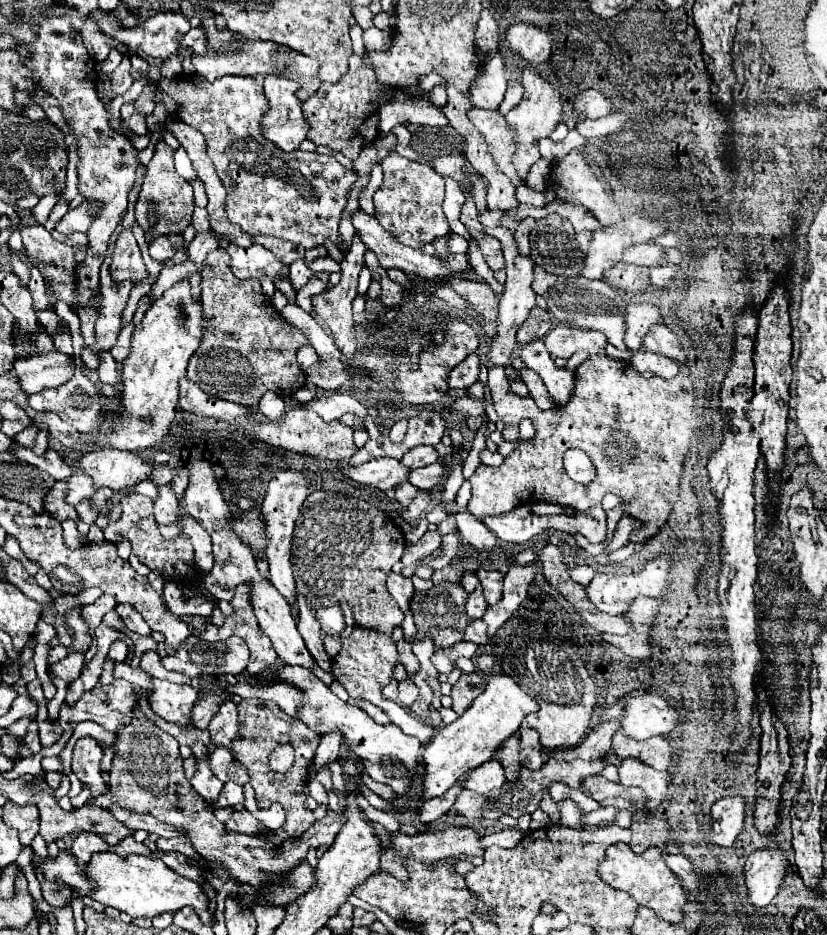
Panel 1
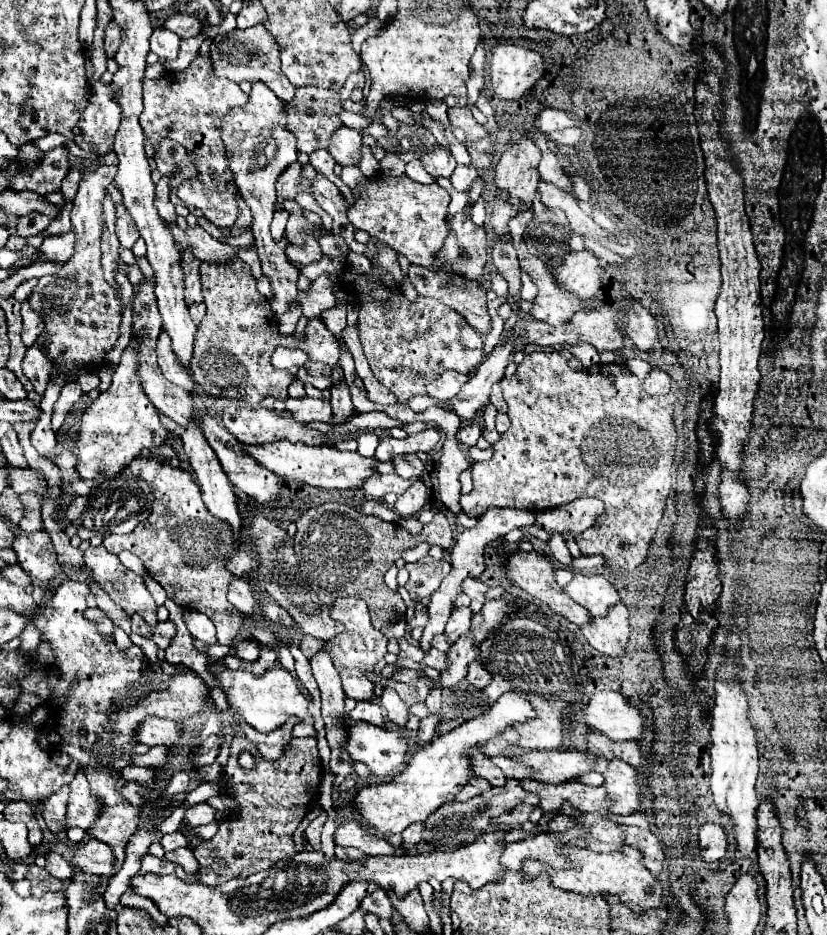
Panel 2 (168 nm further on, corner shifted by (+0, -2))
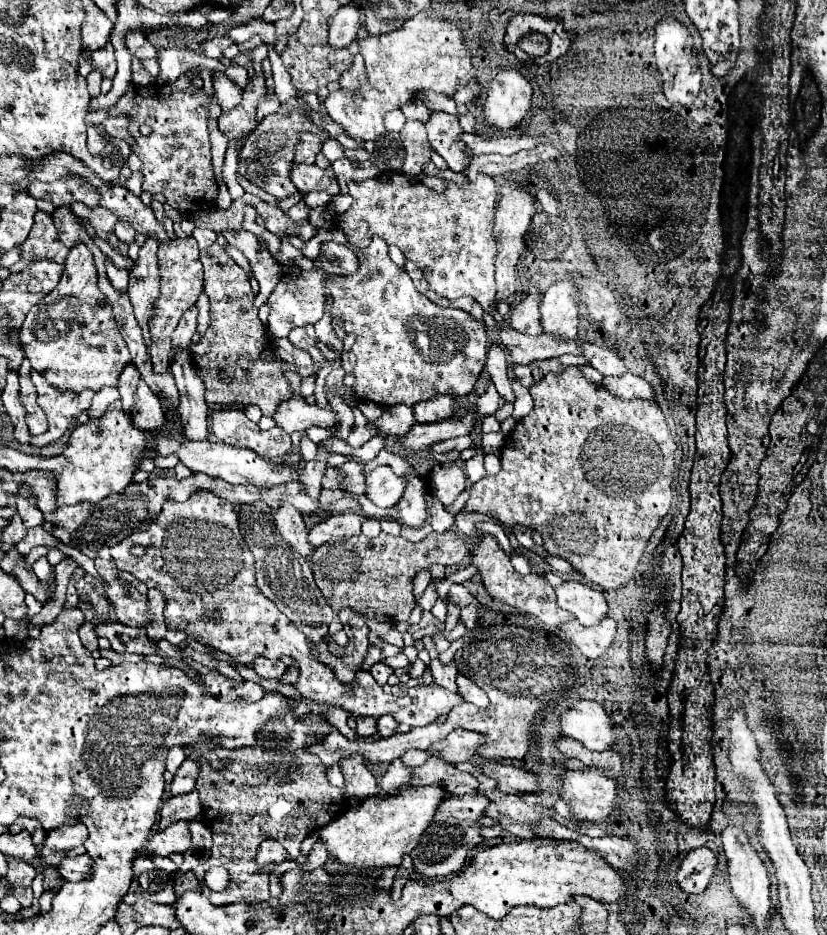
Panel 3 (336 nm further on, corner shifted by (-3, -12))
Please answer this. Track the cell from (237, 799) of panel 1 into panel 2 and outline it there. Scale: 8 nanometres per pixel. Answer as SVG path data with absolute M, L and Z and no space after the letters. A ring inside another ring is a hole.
M198 803L190 809L186 809L184 813L184 823L190 825L190 829L198 827L198 825L206 825L206 823L212 823L214 821L214 815L216 815L216 809L210 807L208 803Z

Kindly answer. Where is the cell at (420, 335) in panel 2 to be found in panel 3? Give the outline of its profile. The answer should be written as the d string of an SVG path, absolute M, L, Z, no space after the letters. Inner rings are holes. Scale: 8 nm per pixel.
M373 239L369 247L357 253L359 269L353 275L329 275L323 279L313 271L297 271L283 273L275 291L269 297L271 313L269 313L269 331L273 337L287 337L293 325L305 327L307 323L315 323L323 315L323 295L331 295L335 299L331 317L341 317L345 329L357 335L353 345L353 353L357 357L355 363L355 385L353 391L359 399L373 401L377 405L409 405L413 407L419 401L427 401L439 393L465 397L473 391L483 367L487 353L487 333L483 321L475 321L469 313L461 309L445 309L431 303L425 295L421 295L405 269L397 267L391 257L387 243L383 239Z

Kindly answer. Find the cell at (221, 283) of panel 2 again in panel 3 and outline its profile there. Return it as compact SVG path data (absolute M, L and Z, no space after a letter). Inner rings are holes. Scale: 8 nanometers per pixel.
M215 243L201 251L201 263L205 269L205 293L211 303L211 323L201 341L193 345L193 359L197 359L201 367L205 401L243 407L257 405L263 415L273 415L279 403L293 397L283 379L283 371L296 366L292 363L293 366L287 368L287 363L275 355L265 325L265 330L259 331L258 308L253 303L255 295L249 277L227 251Z

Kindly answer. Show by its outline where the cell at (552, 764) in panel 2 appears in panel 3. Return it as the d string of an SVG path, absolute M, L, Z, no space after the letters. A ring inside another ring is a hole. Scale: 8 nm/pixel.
M479 761L479 767L483 775L493 777L499 783L499 789L505 793L513 795L525 795L525 793L541 793L543 787L537 779L537 773L511 767L511 765L501 765L495 761Z

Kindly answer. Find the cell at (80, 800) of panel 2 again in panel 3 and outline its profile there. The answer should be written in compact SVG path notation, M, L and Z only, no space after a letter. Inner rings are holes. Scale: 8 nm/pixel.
M83 823L61 825L57 829L51 829L45 837L41 857L49 865L59 865L61 859L67 855L67 851L77 845L83 845L85 839L87 839L87 831Z

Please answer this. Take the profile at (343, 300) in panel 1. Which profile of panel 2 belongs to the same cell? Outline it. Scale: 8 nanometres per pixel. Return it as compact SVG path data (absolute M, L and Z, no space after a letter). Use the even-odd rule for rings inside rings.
M340 383L338 387L332 387L332 391L330 391L330 403L334 407L334 419L330 419L332 425L348 423L350 417L356 413L354 405L352 405L352 399L350 399L348 383Z

